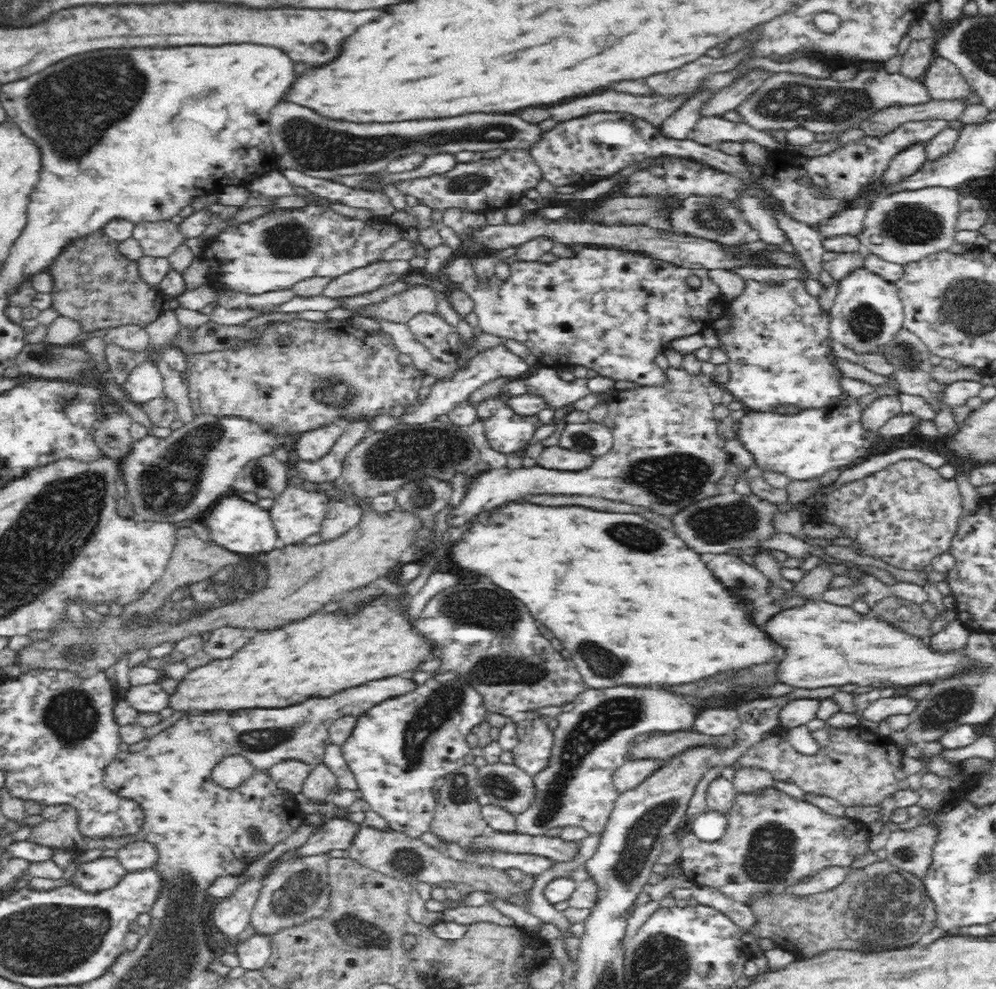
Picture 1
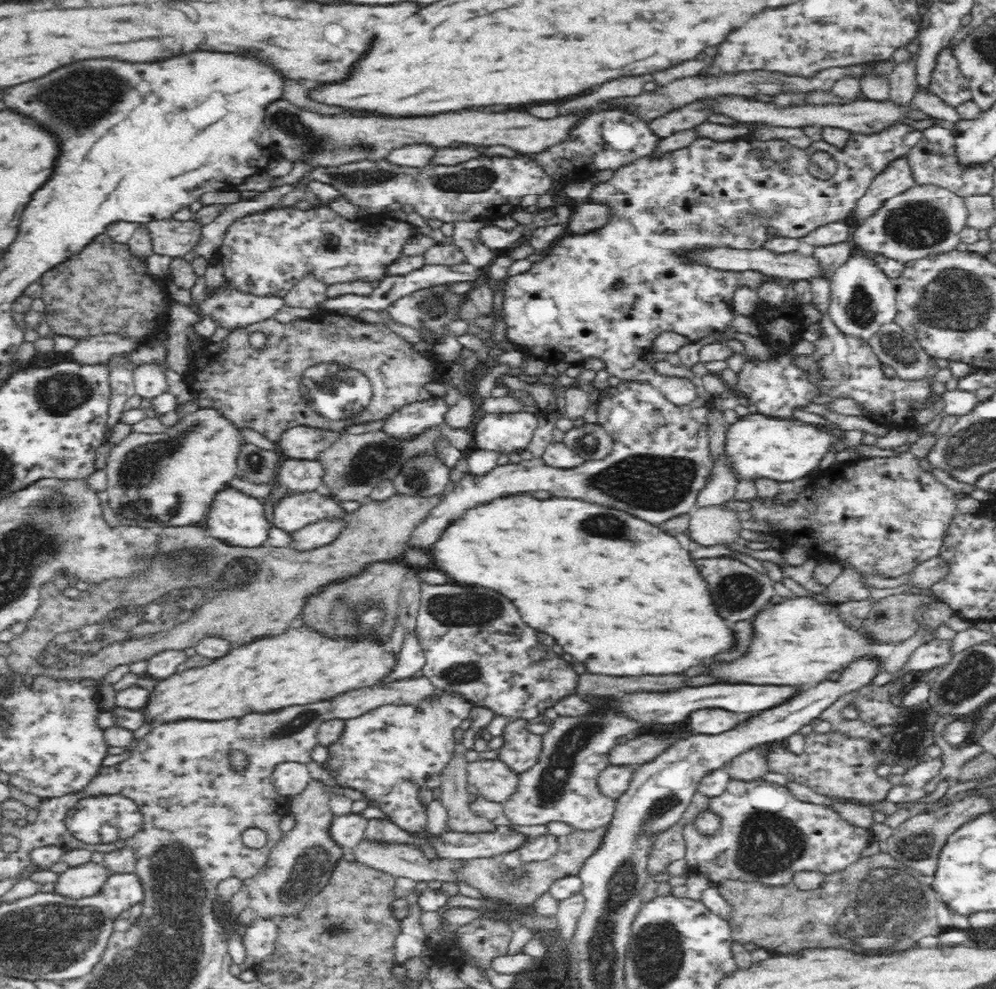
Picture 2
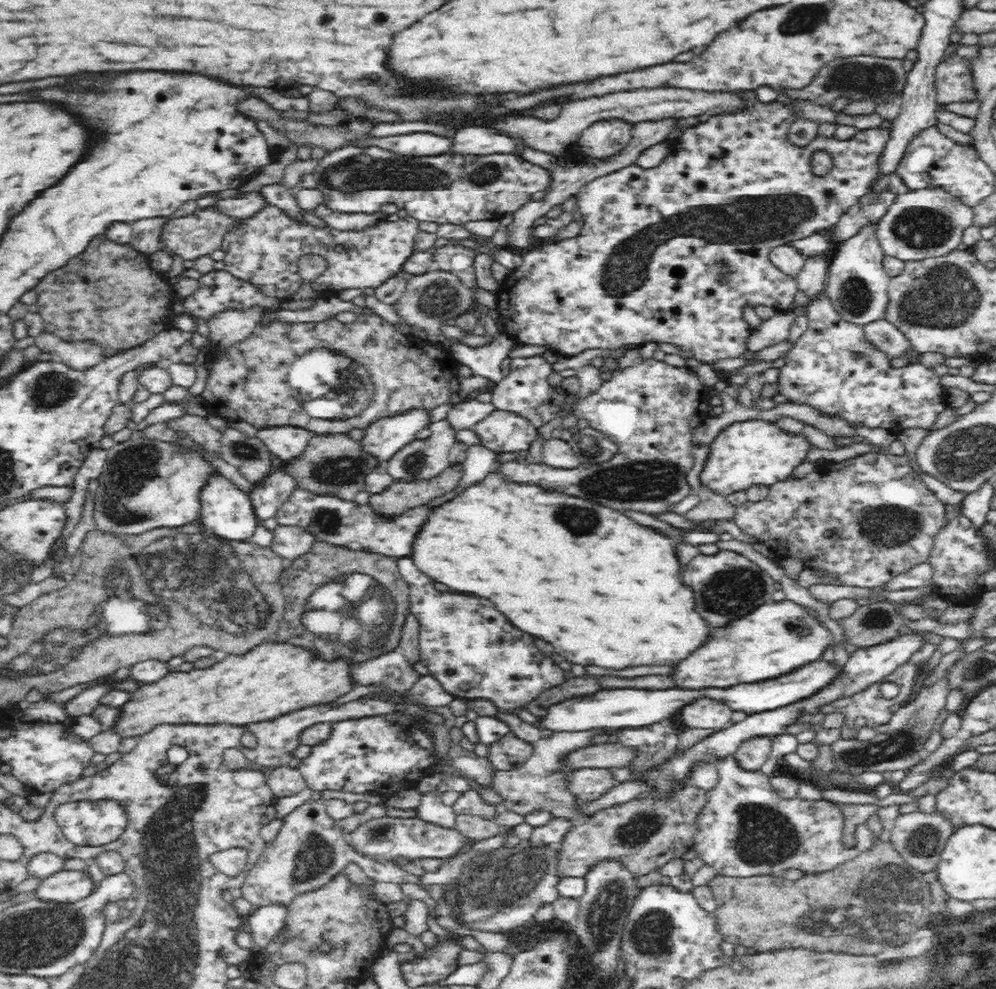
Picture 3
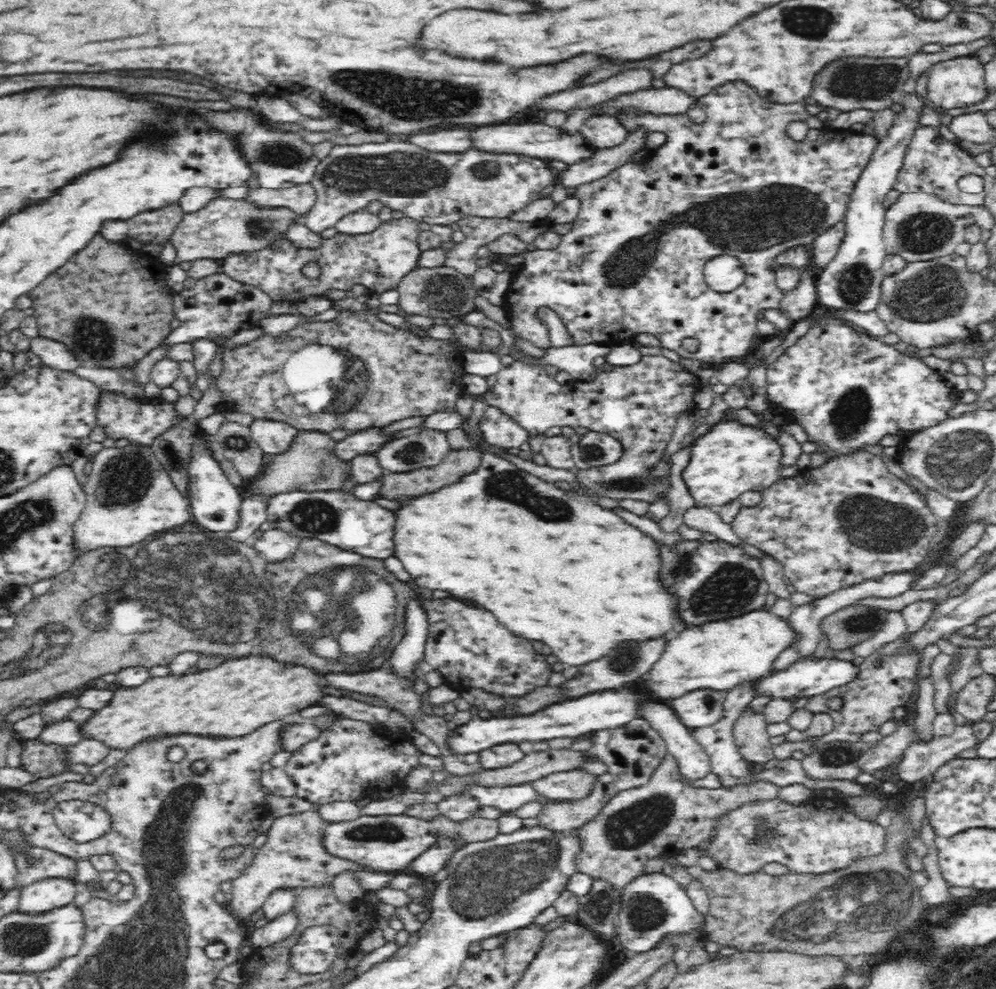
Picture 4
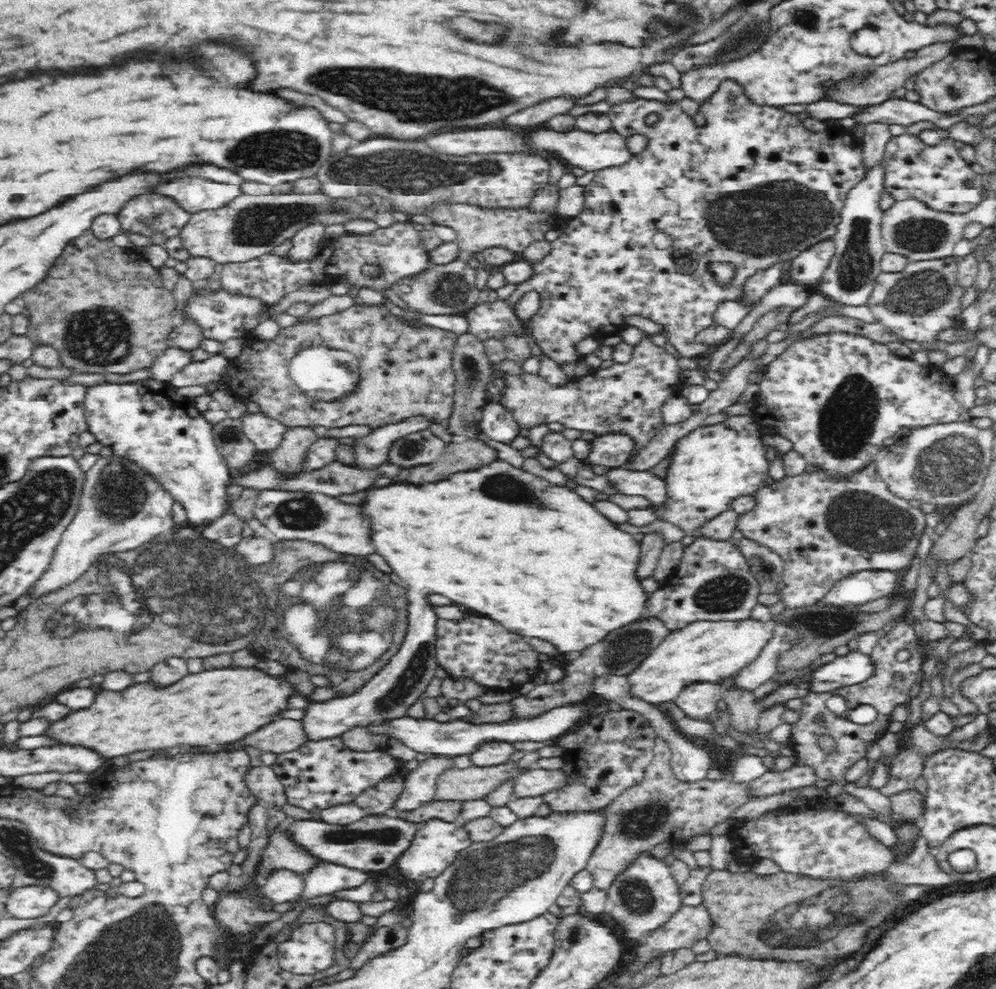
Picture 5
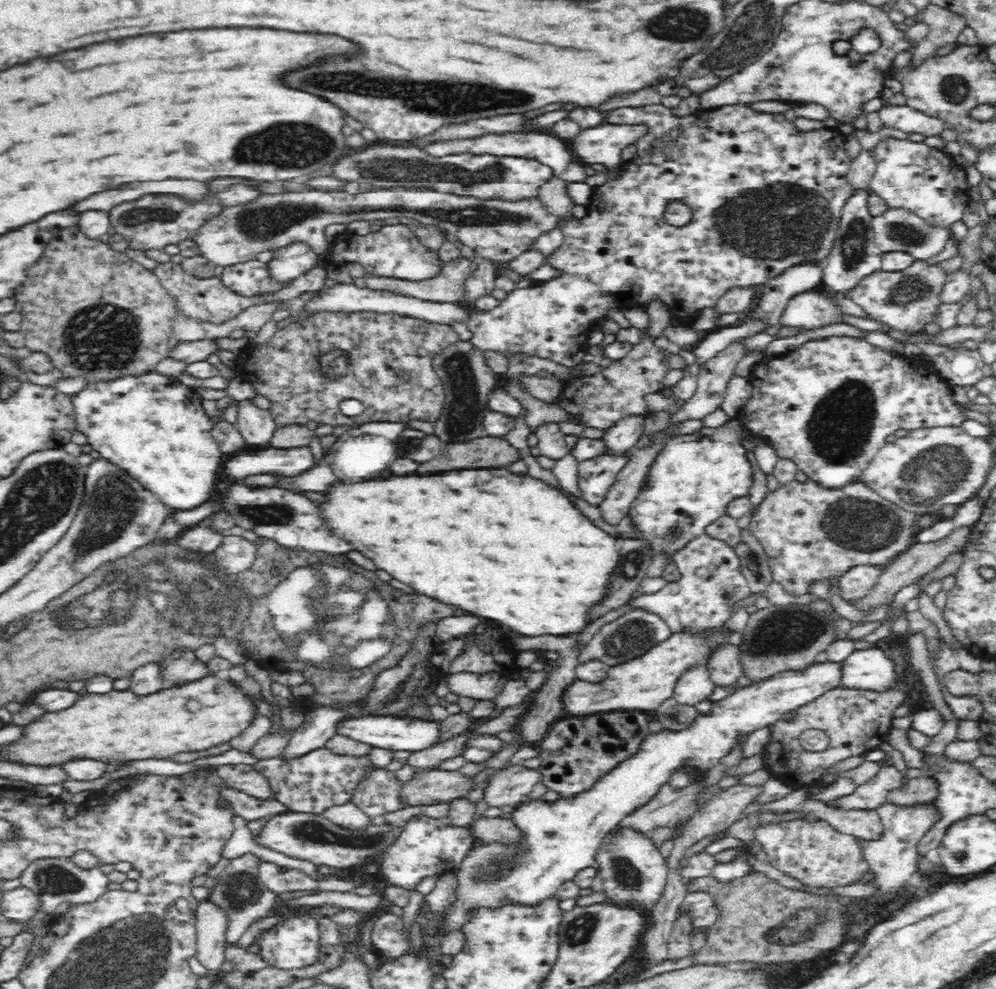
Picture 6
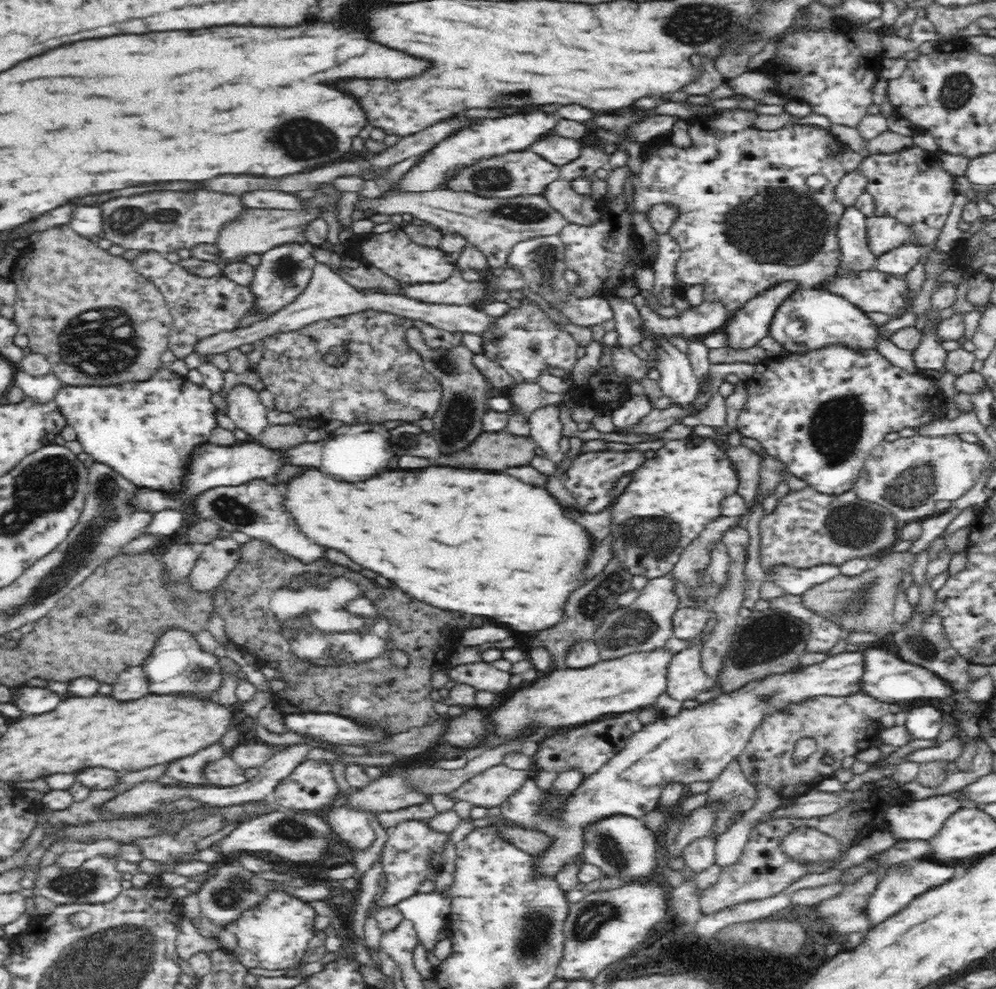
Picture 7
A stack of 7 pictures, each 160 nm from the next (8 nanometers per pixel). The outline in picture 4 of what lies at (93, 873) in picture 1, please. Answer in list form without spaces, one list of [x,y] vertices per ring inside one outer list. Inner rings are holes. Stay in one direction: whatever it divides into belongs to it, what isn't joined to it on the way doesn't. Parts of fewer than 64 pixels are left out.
[[[48,877],[21,888],[18,912],[42,913],[74,903],[81,882],[68,877]]]

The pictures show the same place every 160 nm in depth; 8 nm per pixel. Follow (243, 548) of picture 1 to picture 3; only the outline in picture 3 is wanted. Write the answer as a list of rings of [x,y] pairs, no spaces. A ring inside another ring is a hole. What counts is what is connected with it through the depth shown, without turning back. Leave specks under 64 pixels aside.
[[[216,472],[201,492],[201,501],[202,508],[199,523],[216,538],[226,539],[228,542],[245,543],[254,536],[254,532],[256,532],[259,525],[259,518],[256,516],[256,511],[254,511],[250,494],[238,489],[226,477]]]

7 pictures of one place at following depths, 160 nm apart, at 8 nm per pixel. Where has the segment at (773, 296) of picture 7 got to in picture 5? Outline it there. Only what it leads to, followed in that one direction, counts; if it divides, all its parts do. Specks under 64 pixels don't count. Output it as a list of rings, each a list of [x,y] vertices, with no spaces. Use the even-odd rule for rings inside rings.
[[[833,237],[810,245],[806,250],[799,252],[790,262],[786,281],[804,284],[807,287],[819,282],[830,264],[834,252],[836,252],[836,245],[834,245]]]

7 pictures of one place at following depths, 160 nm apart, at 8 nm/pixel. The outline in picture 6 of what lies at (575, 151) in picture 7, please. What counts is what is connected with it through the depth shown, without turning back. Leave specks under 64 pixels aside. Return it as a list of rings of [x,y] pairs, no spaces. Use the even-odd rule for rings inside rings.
[[[508,132],[508,134],[483,134],[474,138],[457,138],[452,140],[432,141],[423,146],[427,153],[437,157],[450,156],[454,154],[488,154],[490,156],[520,156],[522,158],[534,158],[553,170],[553,176],[558,176],[570,162],[570,154],[560,144],[560,140],[550,138],[548,134],[538,132]]]

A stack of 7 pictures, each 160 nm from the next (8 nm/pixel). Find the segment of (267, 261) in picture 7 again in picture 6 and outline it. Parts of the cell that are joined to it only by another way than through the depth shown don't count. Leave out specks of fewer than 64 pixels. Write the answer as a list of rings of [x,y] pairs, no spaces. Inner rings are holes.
[[[300,241],[291,242],[289,245],[274,251],[274,258],[268,262],[270,272],[277,280],[291,284],[302,274],[319,264],[320,255],[314,247]]]

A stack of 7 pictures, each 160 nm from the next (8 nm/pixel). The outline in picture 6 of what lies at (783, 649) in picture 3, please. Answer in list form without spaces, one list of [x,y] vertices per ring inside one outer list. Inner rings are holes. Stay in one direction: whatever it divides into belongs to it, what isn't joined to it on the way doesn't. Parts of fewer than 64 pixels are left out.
[[[707,628],[703,631],[680,631],[672,633],[666,640],[652,645],[650,650],[637,659],[622,664],[620,668],[610,668],[608,680],[604,684],[586,684],[576,682],[566,692],[566,712],[572,716],[586,716],[594,712],[608,710],[654,710],[665,700],[674,696],[674,688],[685,672],[692,668],[706,667],[714,652],[722,647],[740,647],[743,643],[742,633],[732,632],[726,628]]]

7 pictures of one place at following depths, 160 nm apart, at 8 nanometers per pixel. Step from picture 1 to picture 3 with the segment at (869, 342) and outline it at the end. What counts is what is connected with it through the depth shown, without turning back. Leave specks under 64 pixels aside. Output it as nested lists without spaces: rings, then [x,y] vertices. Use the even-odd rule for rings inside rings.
[[[870,224],[862,228],[856,236],[836,245],[825,289],[826,295],[842,320],[862,328],[885,319],[890,303],[889,284],[892,278],[883,267],[885,254],[873,235],[874,231],[875,225]]]

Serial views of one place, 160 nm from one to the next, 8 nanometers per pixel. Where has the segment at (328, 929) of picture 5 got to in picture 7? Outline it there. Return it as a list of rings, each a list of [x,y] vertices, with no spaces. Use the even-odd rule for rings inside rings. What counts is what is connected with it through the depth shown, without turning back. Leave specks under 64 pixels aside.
[[[272,891],[264,904],[238,918],[232,926],[220,928],[219,941],[224,949],[234,951],[247,969],[284,970],[303,960],[311,938],[315,935],[317,911],[300,898],[284,891]]]

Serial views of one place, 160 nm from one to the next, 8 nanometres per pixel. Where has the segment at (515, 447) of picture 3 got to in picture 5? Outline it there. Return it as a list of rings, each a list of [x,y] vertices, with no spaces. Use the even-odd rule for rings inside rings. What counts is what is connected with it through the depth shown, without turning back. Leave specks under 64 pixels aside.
[[[486,401],[481,408],[480,430],[491,442],[501,442],[510,445],[512,440],[520,436],[519,425],[501,404]]]

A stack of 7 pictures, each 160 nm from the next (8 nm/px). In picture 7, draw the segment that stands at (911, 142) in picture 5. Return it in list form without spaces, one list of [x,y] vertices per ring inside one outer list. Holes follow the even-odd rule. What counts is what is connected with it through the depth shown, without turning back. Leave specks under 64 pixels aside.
[[[904,147],[890,154],[871,154],[863,158],[859,166],[862,175],[866,175],[866,191],[876,201],[876,215],[897,217],[909,224],[928,247],[934,243],[950,216],[957,195],[954,192],[957,177],[942,165],[938,153],[920,147]]]

